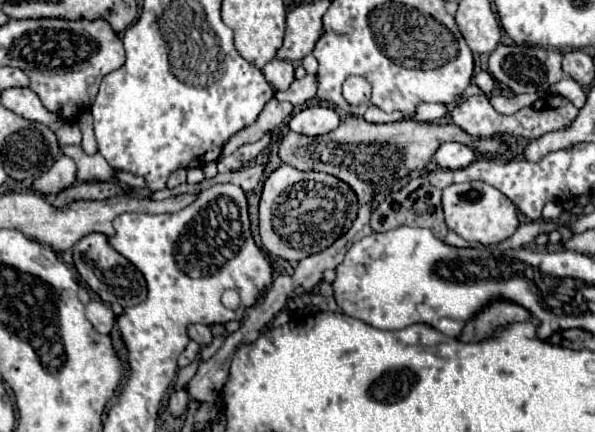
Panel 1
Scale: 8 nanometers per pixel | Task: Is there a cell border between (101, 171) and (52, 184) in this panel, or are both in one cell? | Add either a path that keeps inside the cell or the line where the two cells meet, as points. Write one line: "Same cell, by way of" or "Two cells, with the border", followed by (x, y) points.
Two cells, with the border (63, 153), (71, 155), (72, 158), (75, 160), (77, 166), (76, 184)

